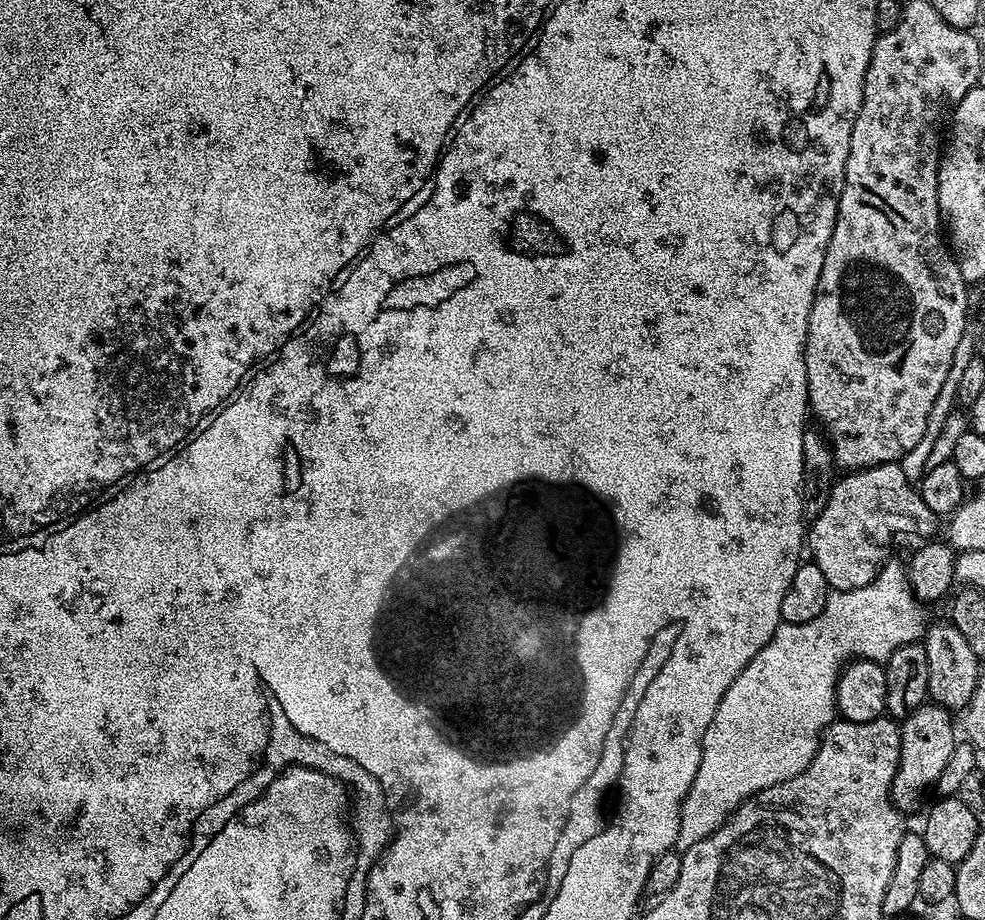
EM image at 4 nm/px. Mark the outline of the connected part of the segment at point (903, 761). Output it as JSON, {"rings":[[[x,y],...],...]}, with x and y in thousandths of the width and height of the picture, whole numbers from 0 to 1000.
{"rings":[[[939,763],[935,770],[917,779],[914,787],[914,823],[906,847],[906,871],[911,878],[923,880],[922,878],[928,877],[934,870],[934,861],[949,853],[960,828],[964,826],[964,820],[969,820],[973,801],[971,791],[966,788],[966,778],[963,771]]]}

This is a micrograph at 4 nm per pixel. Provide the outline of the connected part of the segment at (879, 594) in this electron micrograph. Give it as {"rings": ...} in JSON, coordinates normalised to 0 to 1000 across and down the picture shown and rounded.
{"rings":[[[903,611],[883,637],[858,643],[842,642],[839,659],[835,659],[835,667],[830,667],[830,672],[813,678],[793,676],[782,698],[778,698],[778,702],[765,711],[757,728],[745,737],[741,750],[737,750],[729,763],[729,772],[725,772],[725,780],[713,807],[709,841],[705,841],[705,850],[690,878],[685,921],[693,924],[705,920],[705,915],[713,915],[713,911],[731,899],[756,870],[790,850],[798,850],[798,846],[806,846],[806,841],[814,841],[827,824],[837,795],[850,782],[849,742],[858,722],[866,717],[896,720],[912,707],[912,702],[937,697],[944,682],[938,661],[939,658],[926,645],[919,614]]]}

